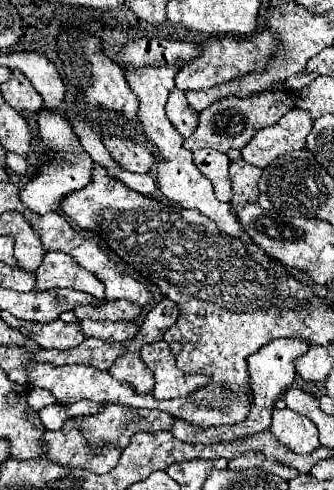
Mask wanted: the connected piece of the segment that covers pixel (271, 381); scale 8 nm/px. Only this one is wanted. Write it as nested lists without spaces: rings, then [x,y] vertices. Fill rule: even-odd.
[[[276,339],[276,341],[270,341],[260,351],[256,351],[252,357],[248,357],[248,369],[250,369],[252,387],[254,387],[254,401],[252,401],[248,417],[242,423],[236,423],[236,425],[218,425],[218,427],[206,427],[206,429],[192,429],[188,423],[176,419],[176,429],[172,429],[172,435],[176,435],[180,441],[186,441],[186,443],[208,445],[230,443],[230,441],[246,439],[246,437],[252,437],[252,435],[256,435],[260,431],[266,431],[270,427],[270,415],[272,415],[276,399],[288,387],[292,387],[292,383],[294,383],[294,377],[296,377],[294,361],[298,357],[302,357],[306,351],[308,351],[308,345],[304,345],[304,341],[296,341],[296,339]]]

